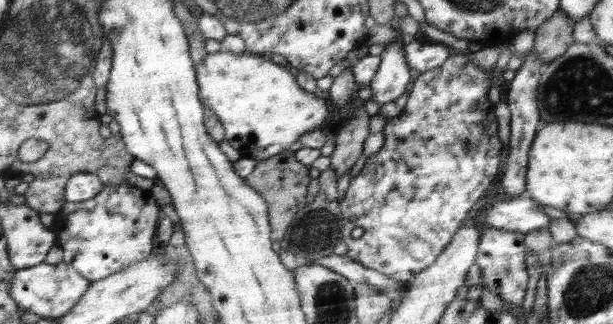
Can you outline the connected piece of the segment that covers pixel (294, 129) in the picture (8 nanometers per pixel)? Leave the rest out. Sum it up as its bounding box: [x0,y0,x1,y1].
[197,50,328,162]

